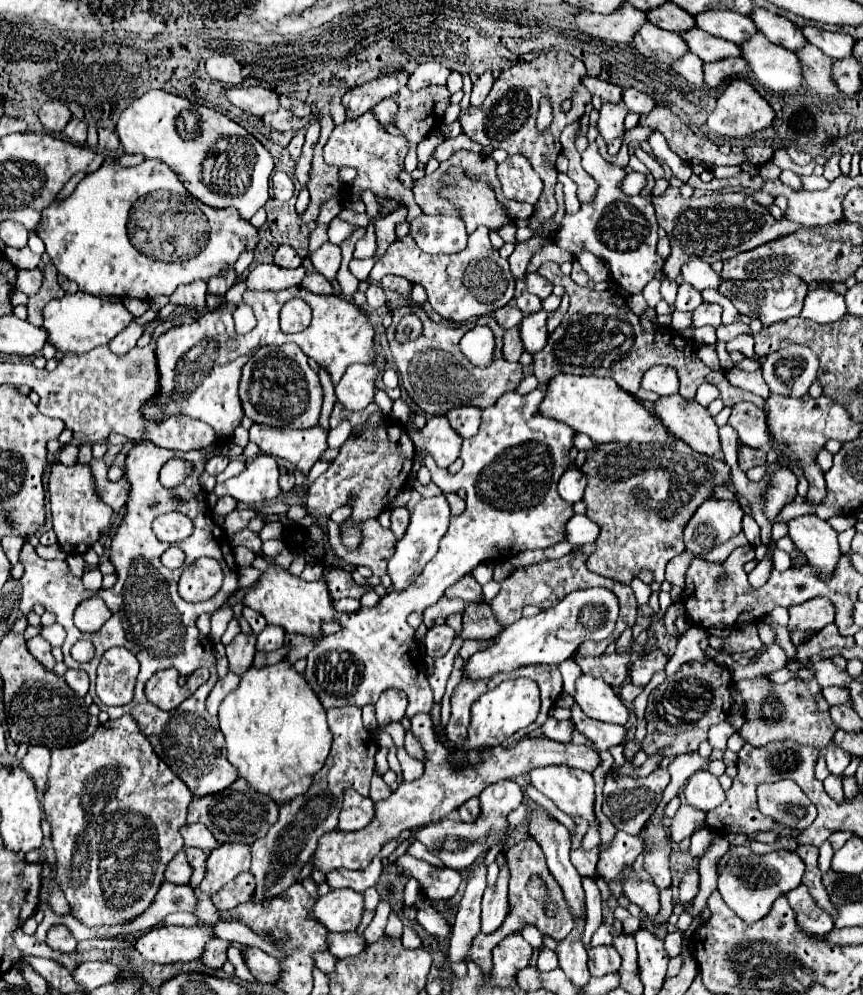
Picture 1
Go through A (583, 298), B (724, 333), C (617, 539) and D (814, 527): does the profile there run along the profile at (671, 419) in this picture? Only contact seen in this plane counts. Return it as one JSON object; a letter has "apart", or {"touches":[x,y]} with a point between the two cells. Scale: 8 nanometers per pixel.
{"A":{"touches":[684,397]},"B":"apart","C":{"touches":[698,452]},"D":"apart"}

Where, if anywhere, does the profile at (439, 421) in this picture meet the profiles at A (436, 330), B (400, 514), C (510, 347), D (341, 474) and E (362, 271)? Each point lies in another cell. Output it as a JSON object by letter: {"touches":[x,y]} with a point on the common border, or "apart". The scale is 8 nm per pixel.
{"A":{"touches":[436,414]},"B":"apart","C":"apart","D":{"touches":[409,437]},"E":"apart"}

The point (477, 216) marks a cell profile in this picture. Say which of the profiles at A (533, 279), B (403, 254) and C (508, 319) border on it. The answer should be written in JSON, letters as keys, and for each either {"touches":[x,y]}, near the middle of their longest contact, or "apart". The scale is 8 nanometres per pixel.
{"A":"apart","B":{"touches":[477,226]},"C":"apart"}

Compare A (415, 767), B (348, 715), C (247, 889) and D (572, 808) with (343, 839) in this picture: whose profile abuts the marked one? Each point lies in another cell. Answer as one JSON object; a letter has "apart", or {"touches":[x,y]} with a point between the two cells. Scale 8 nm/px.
{"A":{"touches":[417,778]},"B":{"touches":[318,840]},"C":"apart","D":{"touches":[561,764]}}

